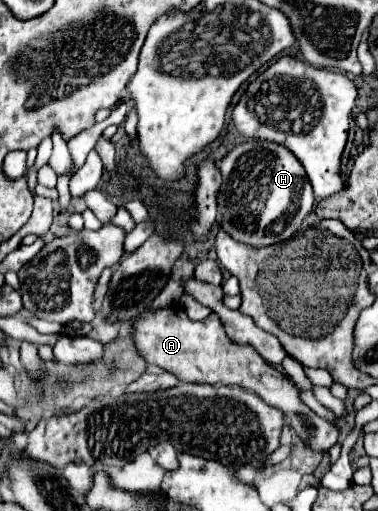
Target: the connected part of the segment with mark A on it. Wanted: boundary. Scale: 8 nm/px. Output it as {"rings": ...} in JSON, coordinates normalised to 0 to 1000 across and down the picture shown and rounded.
{"rings":[[[434,603],[413,611],[381,611],[376,622],[354,634],[354,669],[365,689],[392,712],[413,712],[455,732],[466,732],[481,748],[556,748],[556,751],[603,751],[635,755],[683,771],[709,795],[735,798],[767,822],[772,841],[799,857],[810,873],[831,885],[868,885],[894,865],[894,838],[873,826],[857,826],[836,806],[825,806],[794,779],[794,763],[762,736],[751,736],[735,720],[704,712],[683,689],[661,677],[619,673],[571,614],[513,630],[487,614],[466,614],[466,603]]]}

